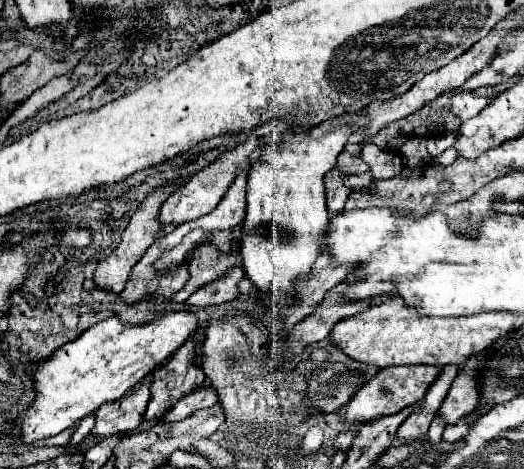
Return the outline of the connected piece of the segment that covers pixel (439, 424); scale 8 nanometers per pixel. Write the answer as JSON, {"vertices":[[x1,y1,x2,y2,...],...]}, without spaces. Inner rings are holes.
{"vertices":[[437,414,429,427,427,436,428,442,435,445,441,441,443,430,445,429,445,420]]}

